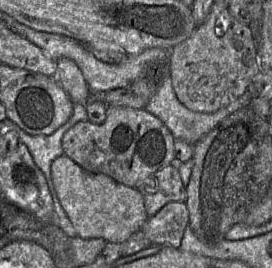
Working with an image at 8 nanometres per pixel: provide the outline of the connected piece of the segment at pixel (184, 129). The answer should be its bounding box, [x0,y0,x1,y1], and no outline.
[145,74,251,146]

